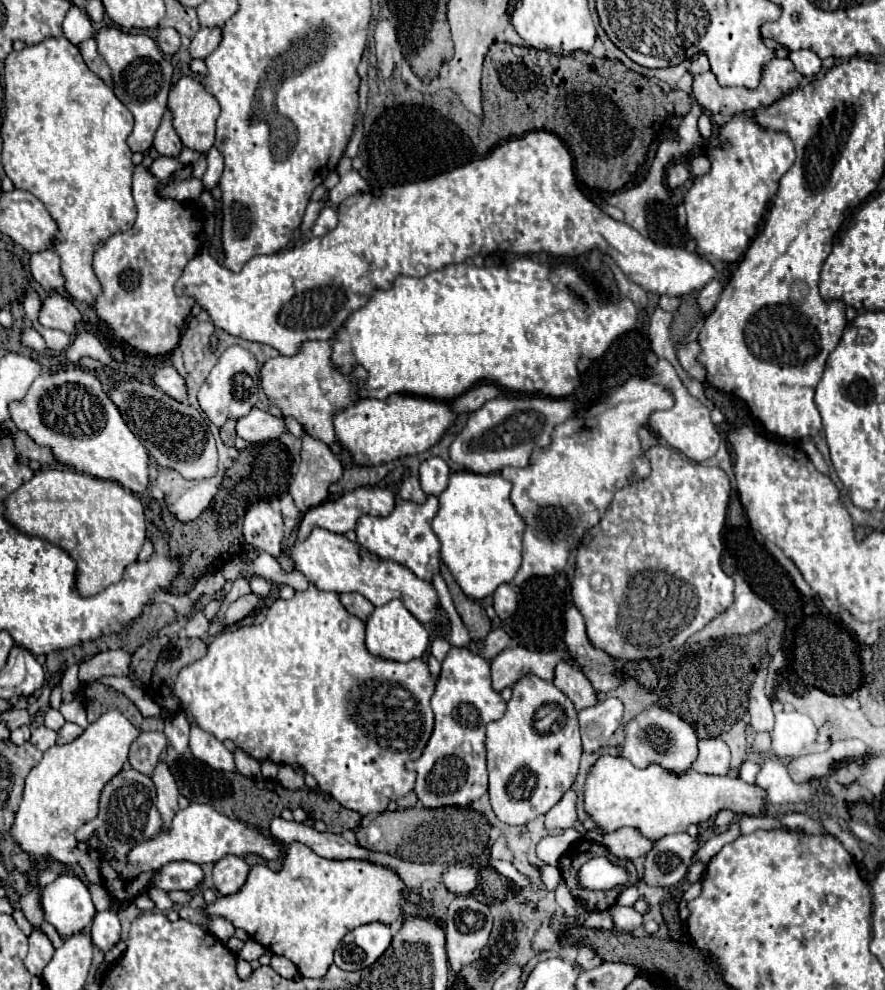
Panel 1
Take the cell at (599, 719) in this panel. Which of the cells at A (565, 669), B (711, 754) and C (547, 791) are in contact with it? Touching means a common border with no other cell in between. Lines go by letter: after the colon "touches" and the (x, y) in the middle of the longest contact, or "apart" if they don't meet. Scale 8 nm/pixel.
A: touches (588, 707)
B: apart
C: touches (579, 731)

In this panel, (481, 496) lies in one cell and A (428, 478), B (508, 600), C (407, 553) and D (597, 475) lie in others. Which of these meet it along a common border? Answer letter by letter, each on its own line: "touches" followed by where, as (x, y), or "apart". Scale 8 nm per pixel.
A: touches (446, 485)
B: touches (498, 586)
C: touches (434, 531)
D: touches (522, 518)

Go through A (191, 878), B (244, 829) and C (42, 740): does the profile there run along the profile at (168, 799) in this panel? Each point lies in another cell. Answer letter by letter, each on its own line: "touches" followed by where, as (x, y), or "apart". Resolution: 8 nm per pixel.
A: apart
B: touches (171, 819)
C: apart

